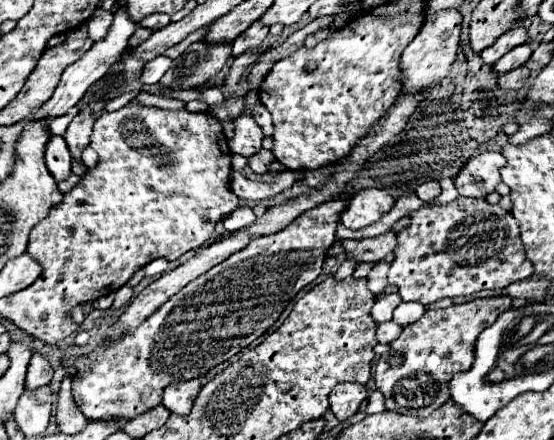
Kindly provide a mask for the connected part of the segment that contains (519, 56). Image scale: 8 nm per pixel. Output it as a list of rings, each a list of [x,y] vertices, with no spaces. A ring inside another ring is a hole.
[[[523,44],[521,48],[513,48],[513,52],[507,52],[503,58],[499,58],[493,66],[491,66],[491,70],[495,72],[495,74],[503,74],[503,72],[509,72],[509,70],[515,70],[515,68],[519,68],[519,66],[523,66],[527,60],[529,60],[529,56],[531,56],[531,46],[529,44]]]

